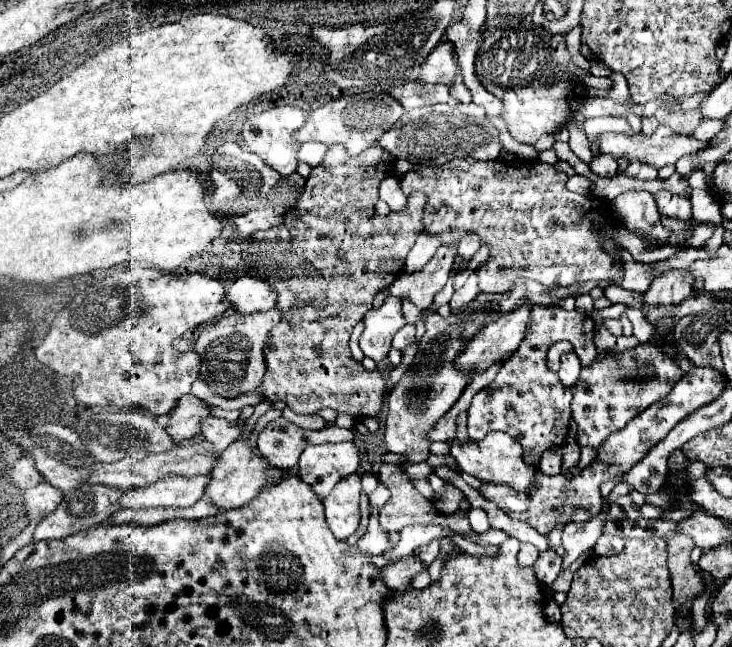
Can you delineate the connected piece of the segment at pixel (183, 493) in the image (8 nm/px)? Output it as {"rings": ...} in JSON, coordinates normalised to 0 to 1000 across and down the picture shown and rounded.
{"rings":[[[227,734],[205,750],[167,762],[164,784],[260,784],[276,771],[284,734]]]}

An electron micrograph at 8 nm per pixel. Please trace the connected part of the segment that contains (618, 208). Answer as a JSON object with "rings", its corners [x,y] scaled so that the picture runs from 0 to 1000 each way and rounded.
{"rings":[[[855,295],[836,311],[839,329],[850,348],[861,357],[880,357],[885,376],[902,376],[913,369],[913,354],[902,342],[893,301],[885,295]]]}

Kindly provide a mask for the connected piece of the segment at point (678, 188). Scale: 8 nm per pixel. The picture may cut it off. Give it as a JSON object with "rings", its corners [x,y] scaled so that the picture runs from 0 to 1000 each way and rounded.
{"rings":[[[921,267],[915,277],[910,277],[910,280],[904,280],[904,292],[913,292],[915,298],[926,298],[926,301],[937,301],[937,295],[940,295],[940,283],[937,283],[937,277],[926,277],[926,270]]]}

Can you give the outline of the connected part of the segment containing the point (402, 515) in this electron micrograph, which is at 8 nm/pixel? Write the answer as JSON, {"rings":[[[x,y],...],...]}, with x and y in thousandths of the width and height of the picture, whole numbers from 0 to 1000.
{"rings":[[[523,716],[516,728],[516,740],[533,756],[533,771],[527,774],[527,781],[519,787],[519,815],[522,821],[533,824],[533,821],[546,821],[549,815],[555,811],[568,811],[568,808],[577,808],[577,811],[609,811],[615,818],[620,818],[623,824],[642,824],[642,808],[639,808],[639,796],[626,790],[626,793],[617,793],[617,796],[604,796],[598,793],[590,777],[585,771],[579,771],[568,753],[560,747],[557,734],[552,725],[546,725],[546,720],[536,716]]]}

